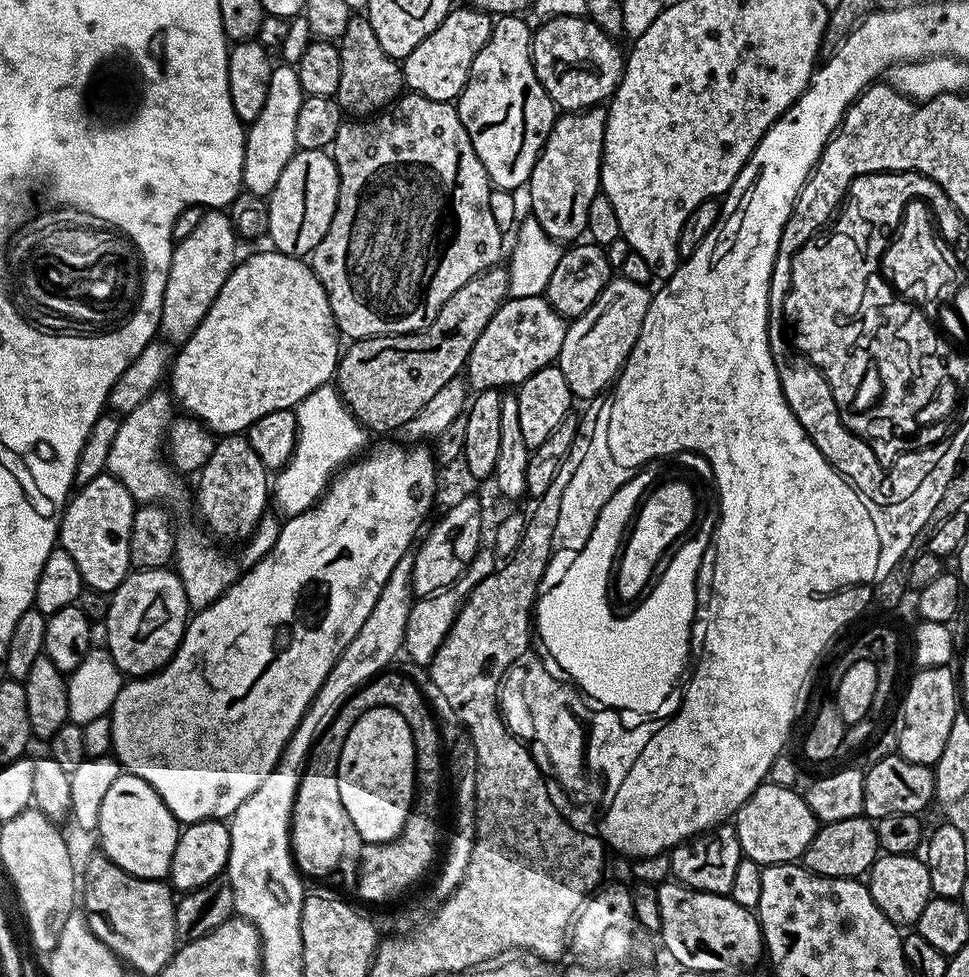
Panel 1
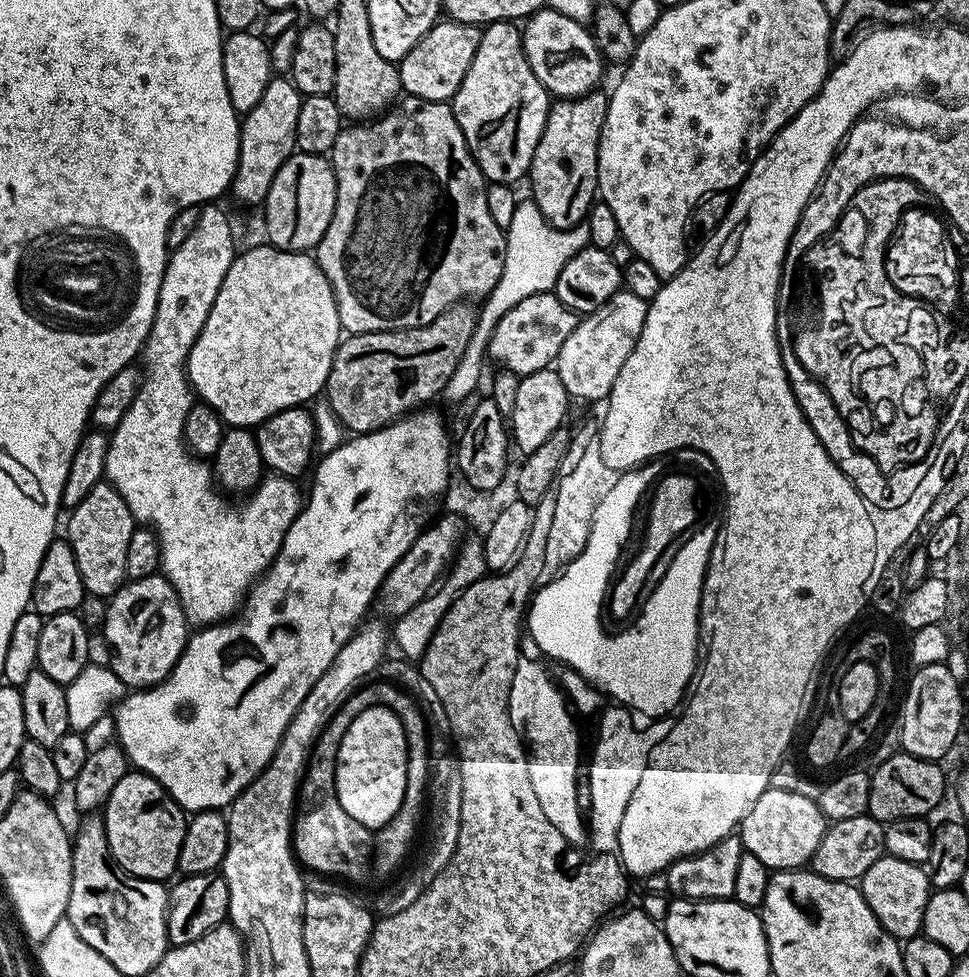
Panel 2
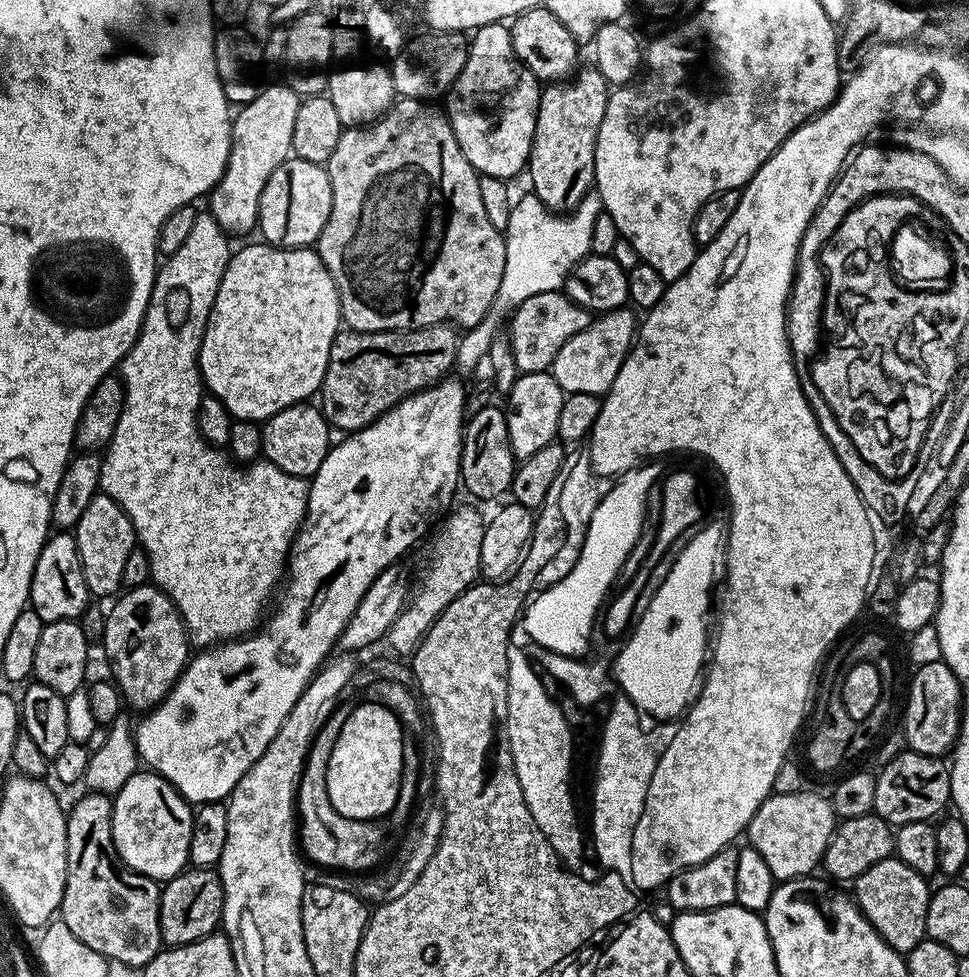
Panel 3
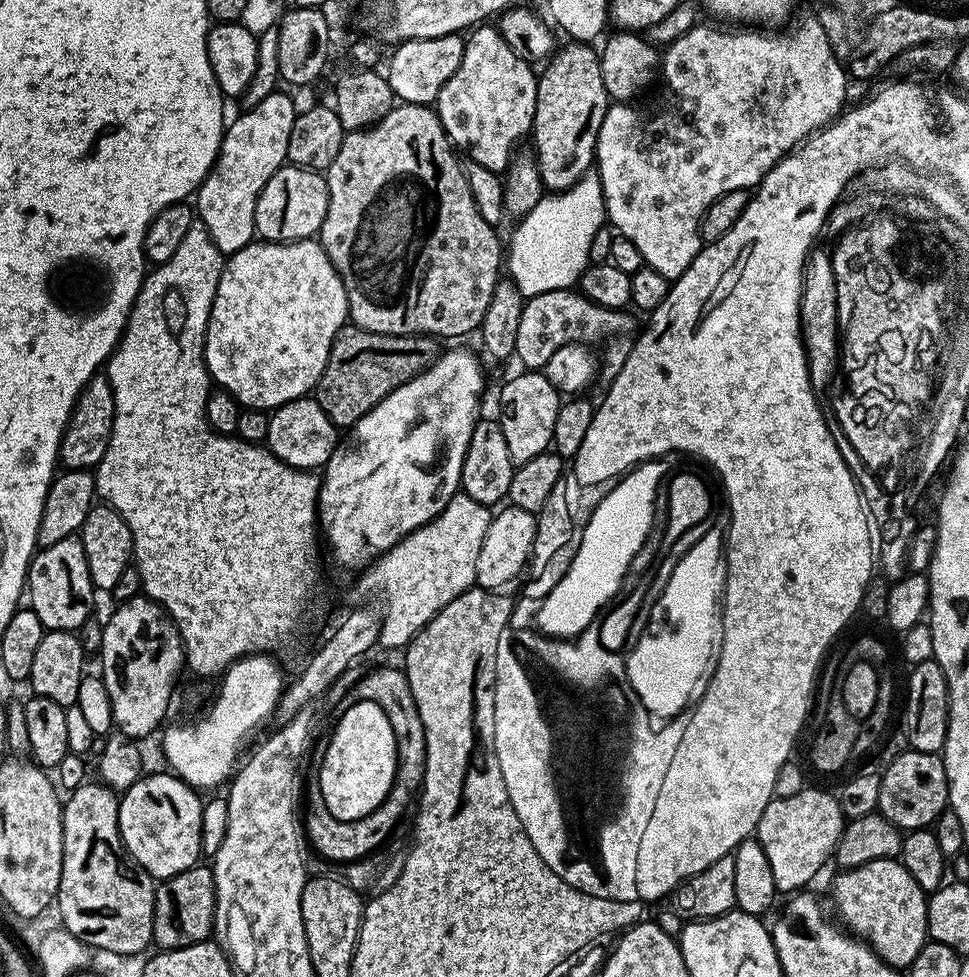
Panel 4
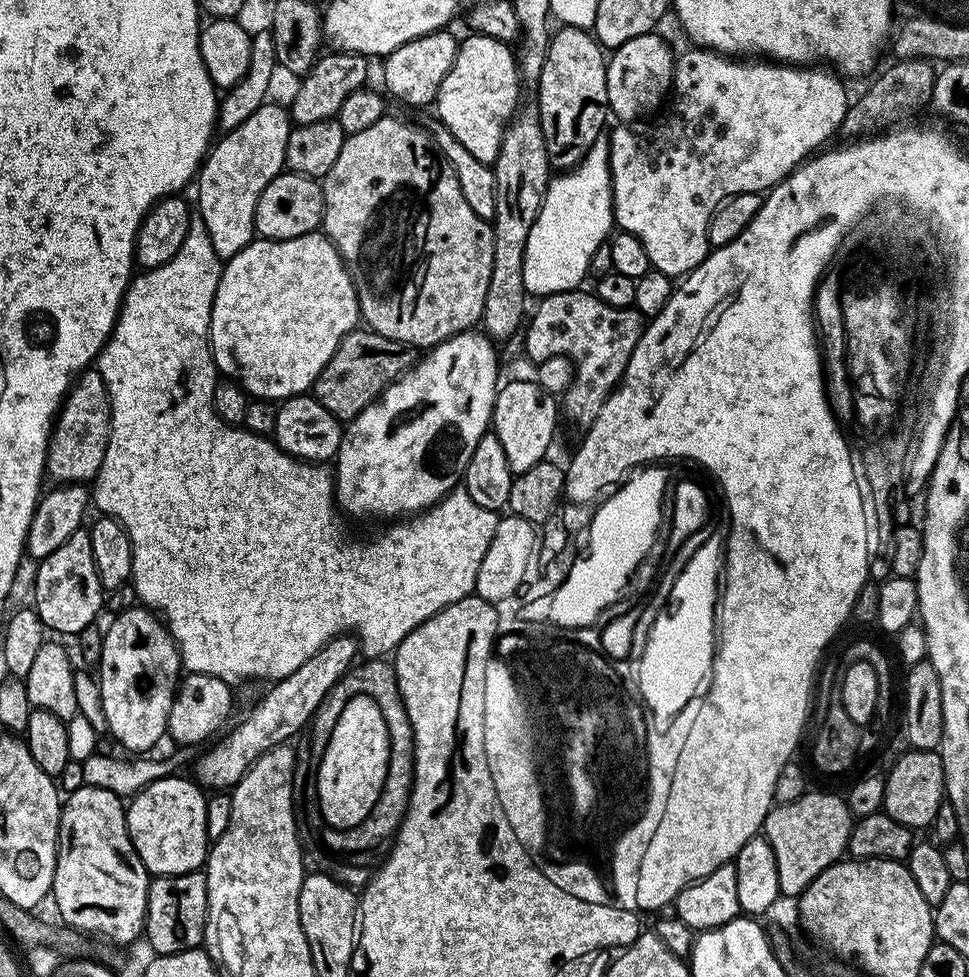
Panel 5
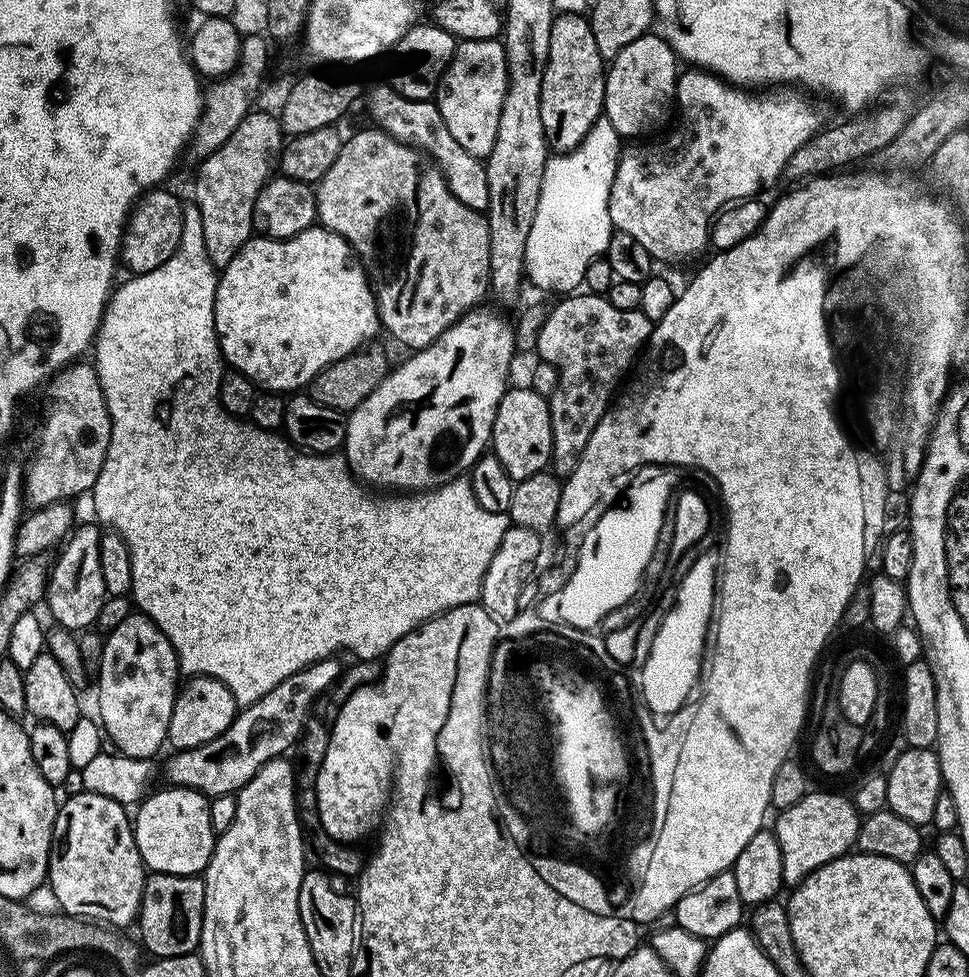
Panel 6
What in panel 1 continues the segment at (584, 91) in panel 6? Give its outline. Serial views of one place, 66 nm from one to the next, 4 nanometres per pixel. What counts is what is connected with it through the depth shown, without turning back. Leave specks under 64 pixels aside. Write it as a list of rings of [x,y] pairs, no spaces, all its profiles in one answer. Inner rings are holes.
[[[604,106],[583,110],[568,110],[557,115],[554,126],[546,138],[544,148],[540,151],[538,162],[534,162],[534,170],[526,185],[528,200],[532,203],[531,215],[546,230],[551,240],[557,242],[576,242],[586,232],[586,210],[590,210],[590,202],[600,192],[600,163],[602,162],[603,136],[606,134],[608,109]]]

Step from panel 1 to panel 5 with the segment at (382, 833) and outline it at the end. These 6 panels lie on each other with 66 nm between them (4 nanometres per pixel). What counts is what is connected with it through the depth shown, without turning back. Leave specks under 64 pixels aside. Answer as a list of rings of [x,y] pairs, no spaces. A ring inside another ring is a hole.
[[[338,718],[317,770],[317,798],[323,823],[328,828],[358,826],[358,822],[372,813],[388,776],[388,743],[390,737],[384,720]]]

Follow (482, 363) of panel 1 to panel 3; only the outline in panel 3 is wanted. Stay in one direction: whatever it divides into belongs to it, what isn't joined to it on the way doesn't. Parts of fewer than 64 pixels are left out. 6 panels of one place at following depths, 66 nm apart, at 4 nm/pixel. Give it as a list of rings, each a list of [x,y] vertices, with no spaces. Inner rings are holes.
[[[563,291],[534,294],[534,298],[526,298],[526,302],[518,304],[515,312],[511,313],[512,329],[507,329],[506,332],[512,342],[517,365],[552,365],[558,350],[562,350],[562,346],[566,346],[566,342],[574,338],[574,334],[586,330],[586,326],[591,324],[593,319],[593,313],[575,304],[569,296],[564,295]]]

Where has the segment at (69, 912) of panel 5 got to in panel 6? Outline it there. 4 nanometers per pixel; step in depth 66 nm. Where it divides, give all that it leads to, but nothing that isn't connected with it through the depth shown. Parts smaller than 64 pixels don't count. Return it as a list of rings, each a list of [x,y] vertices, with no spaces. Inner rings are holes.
[[[77,790],[68,801],[59,805],[56,825],[52,831],[52,853],[48,855],[47,883],[56,887],[59,911],[94,920],[116,930],[127,929],[127,924],[137,919],[140,899],[146,879],[144,859],[136,845],[136,834],[130,812],[125,805],[102,794]]]

